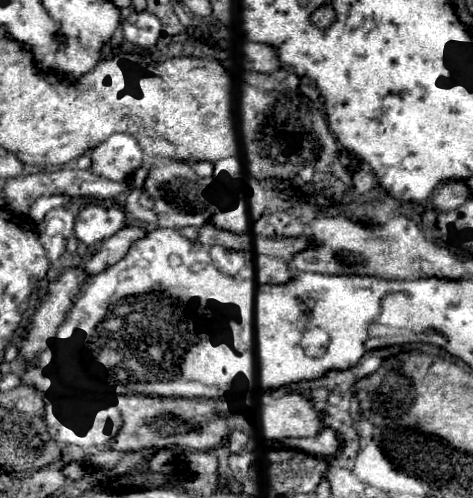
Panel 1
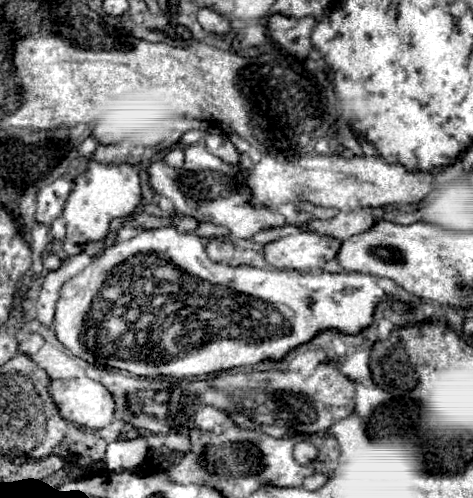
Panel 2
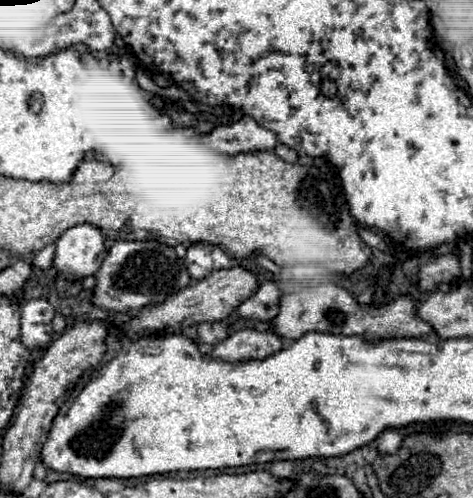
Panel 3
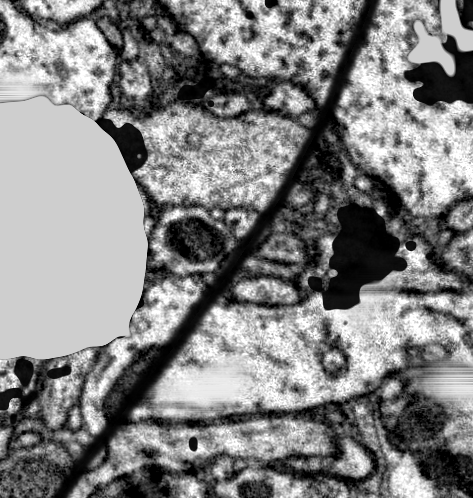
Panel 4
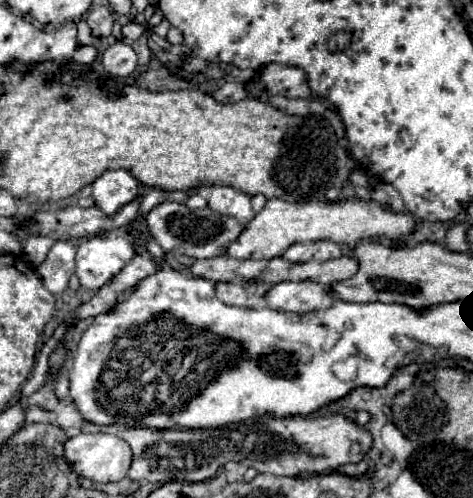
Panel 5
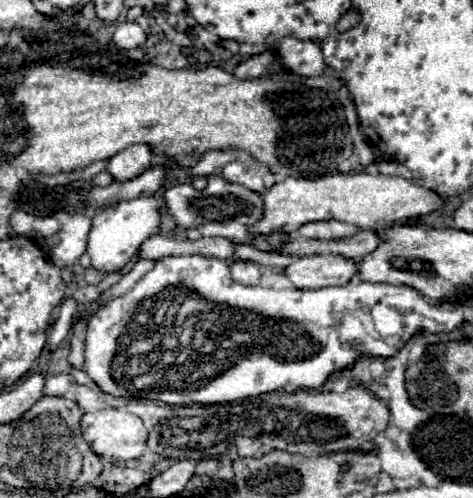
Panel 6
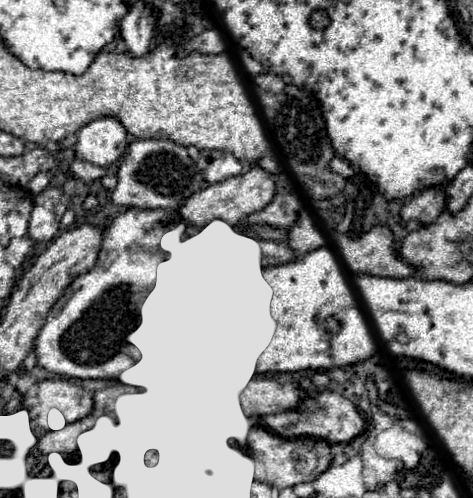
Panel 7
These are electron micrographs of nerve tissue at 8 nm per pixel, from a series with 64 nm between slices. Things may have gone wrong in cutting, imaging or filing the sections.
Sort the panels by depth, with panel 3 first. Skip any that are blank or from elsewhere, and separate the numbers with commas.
3, 7, 4, 1, 5, 6, 2

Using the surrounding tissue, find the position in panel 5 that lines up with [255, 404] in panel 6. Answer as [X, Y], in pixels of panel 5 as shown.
[244, 426]

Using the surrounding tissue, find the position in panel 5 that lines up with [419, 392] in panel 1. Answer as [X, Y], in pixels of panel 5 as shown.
[453, 413]

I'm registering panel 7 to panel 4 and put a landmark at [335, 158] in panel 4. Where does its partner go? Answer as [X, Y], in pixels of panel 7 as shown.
[315, 139]

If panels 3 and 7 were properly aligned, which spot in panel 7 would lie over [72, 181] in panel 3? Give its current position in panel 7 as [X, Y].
[90, 77]

